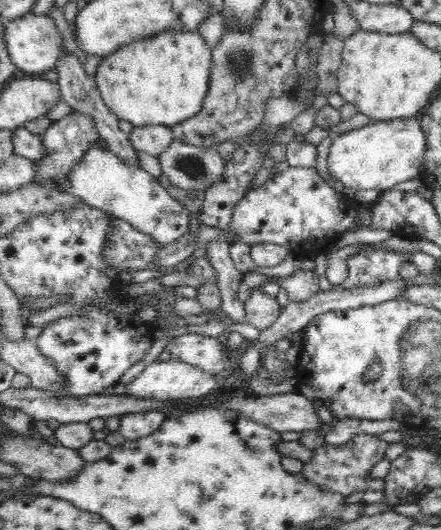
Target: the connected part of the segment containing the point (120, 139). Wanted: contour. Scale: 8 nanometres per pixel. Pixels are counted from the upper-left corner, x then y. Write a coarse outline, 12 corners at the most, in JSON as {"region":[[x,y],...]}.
{"region":[[74,54],[54,68],[62,101],[90,116],[110,152],[138,167],[138,155]]}

